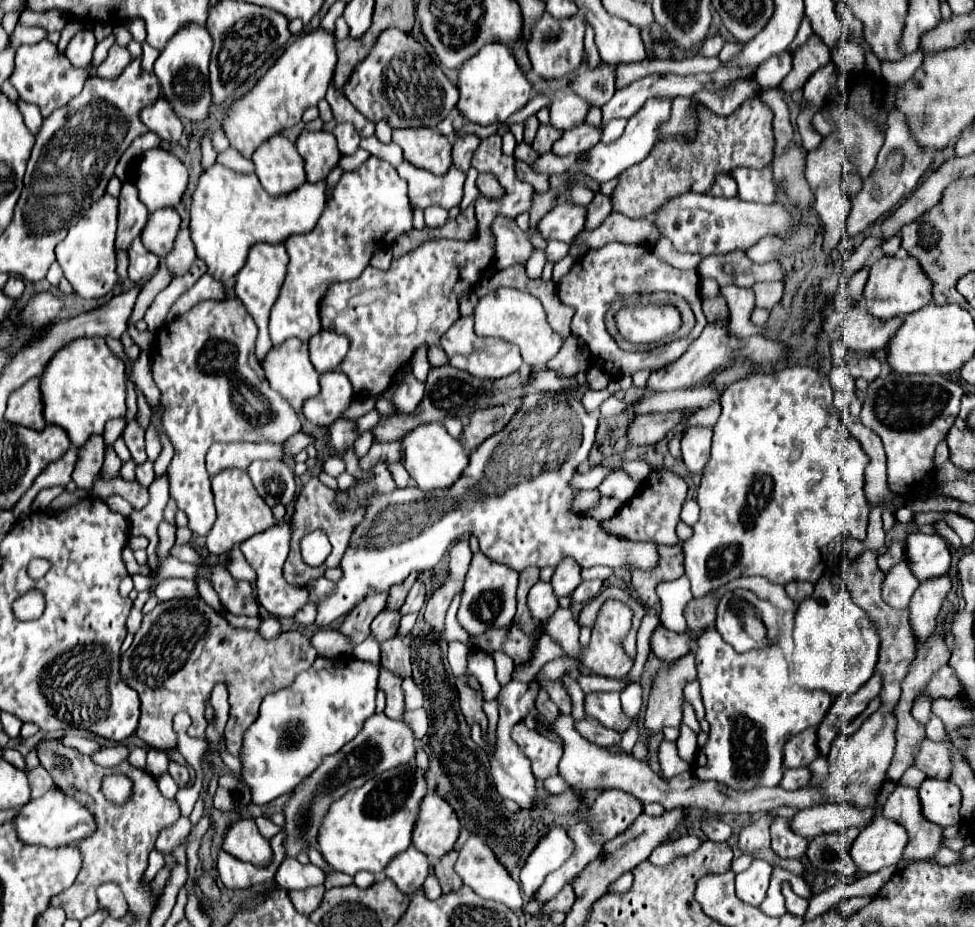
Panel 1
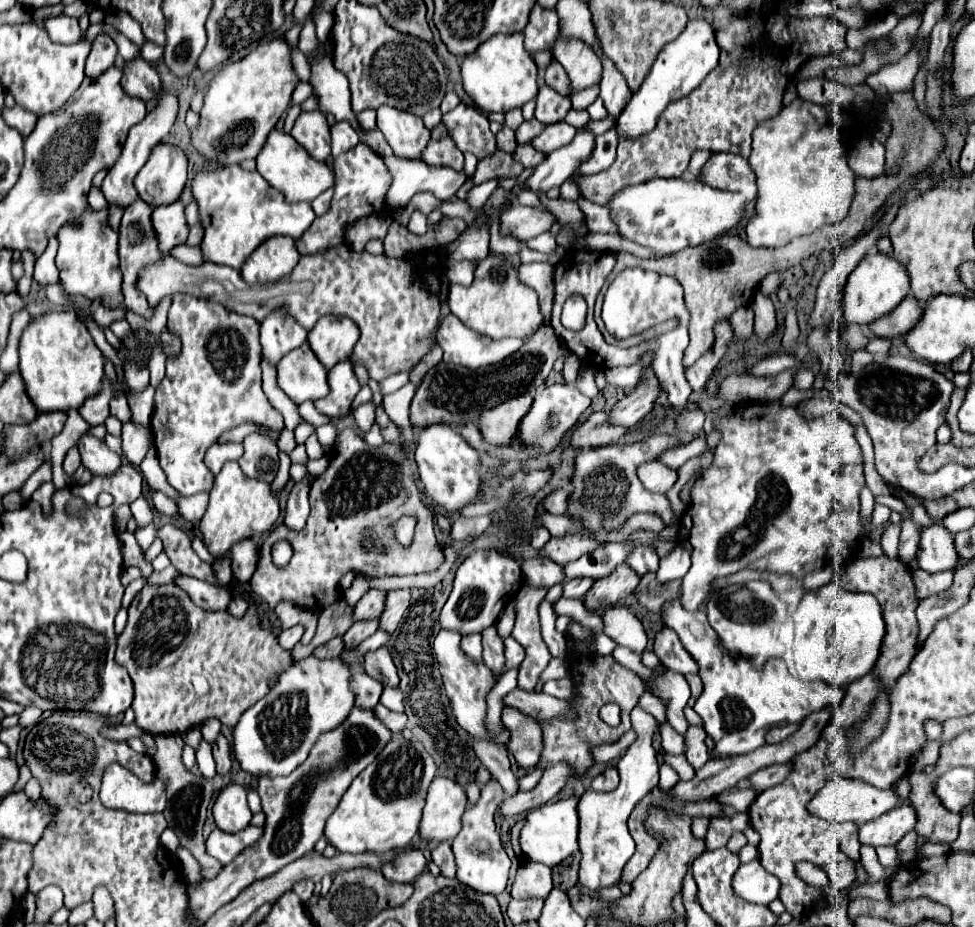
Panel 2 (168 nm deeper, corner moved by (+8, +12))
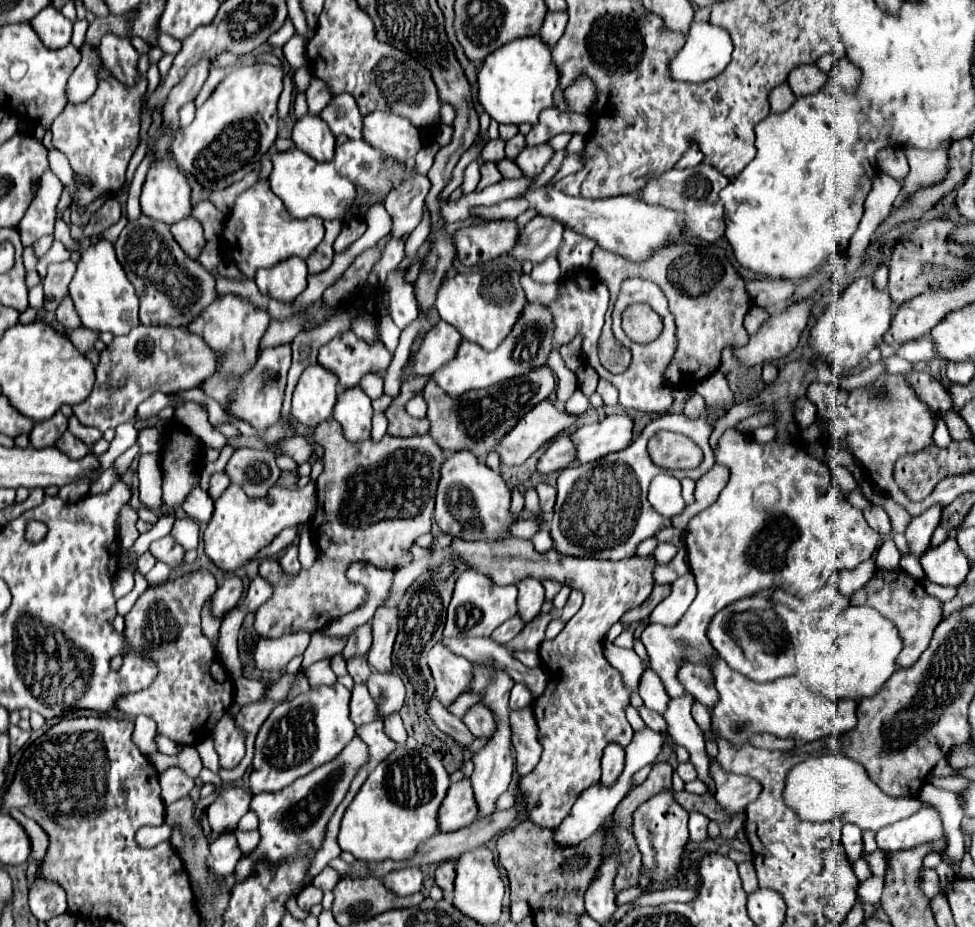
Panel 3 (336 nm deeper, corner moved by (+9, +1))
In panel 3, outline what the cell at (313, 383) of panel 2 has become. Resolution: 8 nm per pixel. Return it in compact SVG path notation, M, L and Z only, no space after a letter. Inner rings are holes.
M314 364L304 370L292 398L292 416L304 426L318 426L332 418L338 376Z

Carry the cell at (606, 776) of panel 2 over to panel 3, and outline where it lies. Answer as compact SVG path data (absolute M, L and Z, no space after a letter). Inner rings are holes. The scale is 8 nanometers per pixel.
M610 742L604 748L604 756L602 756L602 782L604 784L612 784L624 768L624 748L616 742Z

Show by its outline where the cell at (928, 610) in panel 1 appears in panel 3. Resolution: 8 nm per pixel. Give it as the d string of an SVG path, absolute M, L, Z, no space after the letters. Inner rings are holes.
M924 580L924 588L926 588L926 592L930 592L932 596L936 596L936 598L942 600L942 602L948 602L948 600L952 600L952 598L956 596L956 588L938 586L938 584L930 582L930 580Z

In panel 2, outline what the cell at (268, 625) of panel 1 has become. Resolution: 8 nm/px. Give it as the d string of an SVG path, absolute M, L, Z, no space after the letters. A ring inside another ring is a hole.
M295 625L295 627L289 627L289 629L281 629L281 633L277 635L277 641L283 649L293 649L295 643L303 637L305 633L305 627L303 625Z

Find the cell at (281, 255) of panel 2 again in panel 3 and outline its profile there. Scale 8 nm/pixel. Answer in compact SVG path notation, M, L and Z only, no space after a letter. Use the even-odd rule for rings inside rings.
M286 260L278 268L262 268L256 272L256 284L266 296L292 302L308 286L308 266L304 260Z

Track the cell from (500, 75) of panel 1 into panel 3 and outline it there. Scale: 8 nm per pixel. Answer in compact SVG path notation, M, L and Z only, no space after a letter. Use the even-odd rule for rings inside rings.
M524 36L492 52L478 72L478 100L484 110L500 124L536 124L542 110L552 106L560 72L552 62L552 50L540 36Z

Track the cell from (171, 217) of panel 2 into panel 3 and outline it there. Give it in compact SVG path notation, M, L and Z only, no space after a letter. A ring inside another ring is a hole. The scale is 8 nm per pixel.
M188 216L186 220L176 222L170 230L172 230L174 238L178 240L178 244L182 246L182 250L190 258L198 258L200 256L202 248L206 246L206 238L204 238L202 224L194 216Z

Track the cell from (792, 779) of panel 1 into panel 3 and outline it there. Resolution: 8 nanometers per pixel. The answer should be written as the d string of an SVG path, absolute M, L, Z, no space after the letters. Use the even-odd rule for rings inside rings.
M715 740L706 741L706 752L712 758L710 774L712 774L714 782L716 782L716 794L714 794L716 802L730 816L740 814L746 808L746 804L750 804L760 794L760 790L762 790L760 784L750 776L738 776L738 774L722 772L718 768L716 760L714 760L716 752L718 752Z

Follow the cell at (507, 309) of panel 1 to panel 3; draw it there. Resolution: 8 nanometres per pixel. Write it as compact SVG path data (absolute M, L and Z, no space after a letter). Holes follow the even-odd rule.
M502 258L488 262L478 272L450 276L436 292L438 316L452 324L466 340L476 342L484 350L494 350L508 336L526 304L526 296L518 280L520 272L512 270L512 264Z

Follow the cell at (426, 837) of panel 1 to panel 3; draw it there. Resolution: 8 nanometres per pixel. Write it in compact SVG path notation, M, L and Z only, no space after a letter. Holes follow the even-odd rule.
M462 778L460 782L450 784L450 790L446 794L446 800L440 808L440 830L442 832L454 832L458 828L464 828L478 816L478 804L474 800L474 790L468 778Z

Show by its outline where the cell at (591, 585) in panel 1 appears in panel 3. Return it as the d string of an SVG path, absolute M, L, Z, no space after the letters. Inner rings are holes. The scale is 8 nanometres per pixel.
M572 590L570 592L570 598L568 598L568 602L566 602L566 606L562 608L562 622L568 622L578 610L580 610L580 606L582 606L582 594L578 592L578 590Z

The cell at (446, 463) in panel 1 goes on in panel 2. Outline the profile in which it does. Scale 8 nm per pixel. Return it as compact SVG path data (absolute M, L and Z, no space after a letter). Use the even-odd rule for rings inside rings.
M431 423L415 439L413 459L419 467L419 479L433 501L447 511L457 511L477 497L479 491L479 453L449 423Z

